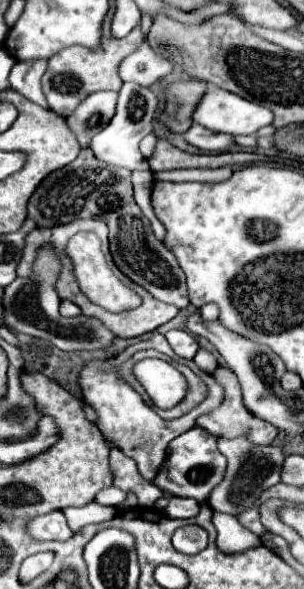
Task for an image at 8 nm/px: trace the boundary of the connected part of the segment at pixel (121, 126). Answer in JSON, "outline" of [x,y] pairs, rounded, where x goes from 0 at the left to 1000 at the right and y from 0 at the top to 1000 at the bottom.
{"outline":[[[408,141],[395,151],[382,195],[368,199],[362,212],[342,222],[329,222],[296,243],[296,253],[309,256],[309,263],[368,284],[414,284],[434,290],[487,287],[487,273],[454,256],[454,243],[467,233],[500,226],[500,202],[507,202],[513,182],[520,182],[520,165],[493,151],[454,148],[447,141]]]}

